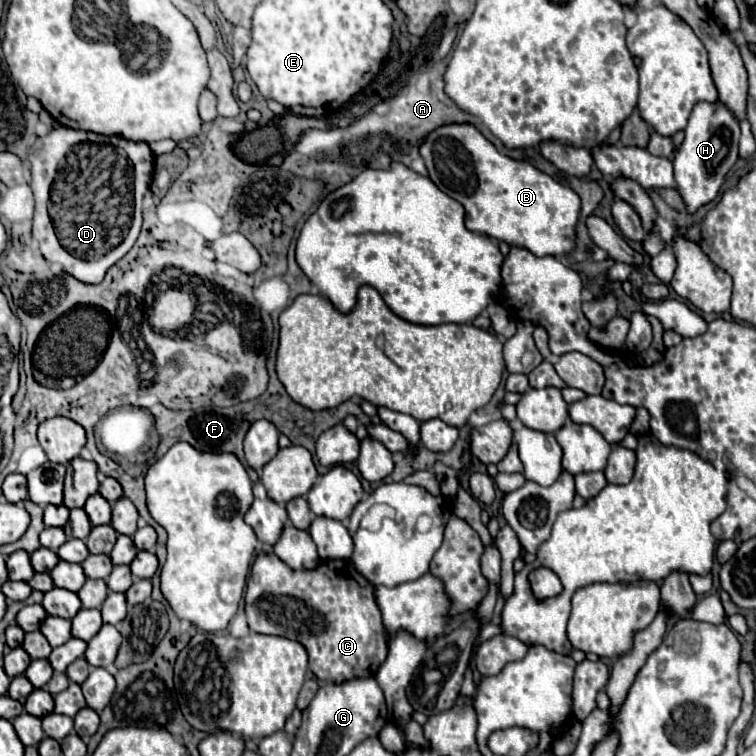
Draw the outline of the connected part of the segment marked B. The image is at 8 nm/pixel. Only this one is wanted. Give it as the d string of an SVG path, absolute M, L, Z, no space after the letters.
M443 124L429 132L419 146L421 158L429 170L429 178L451 198L459 200L465 206L465 226L473 232L487 234L495 240L505 240L507 244L515 244L527 248L537 256L553 254L559 256L563 252L573 250L575 242L575 222L579 218L579 196L569 188L553 180L549 174L537 170L525 160L513 160L501 154L475 124Z

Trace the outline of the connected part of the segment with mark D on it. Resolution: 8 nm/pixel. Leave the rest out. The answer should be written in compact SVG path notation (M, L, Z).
M57 128L51 130L47 136L37 138L35 144L29 148L27 156L31 164L31 188L35 194L35 218L33 218L33 238L39 242L39 250L47 262L57 262L63 266L67 274L77 278L79 282L85 284L99 284L111 264L117 264L135 244L139 232L141 232L141 218L133 218L135 214L135 198L133 194L141 191L143 195L147 192L153 178L153 154L151 148L145 142L129 142L125 138L117 136L101 136L85 130L73 130L73 128Z

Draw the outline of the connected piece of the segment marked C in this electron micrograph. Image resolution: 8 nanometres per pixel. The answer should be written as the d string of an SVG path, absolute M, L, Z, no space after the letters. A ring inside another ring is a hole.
M259 554L251 566L245 590L245 614L253 632L277 634L301 642L309 652L309 670L323 682L375 676L389 652L389 638L375 602L375 586L355 570L351 560L321 560L313 570L293 570L275 554Z

